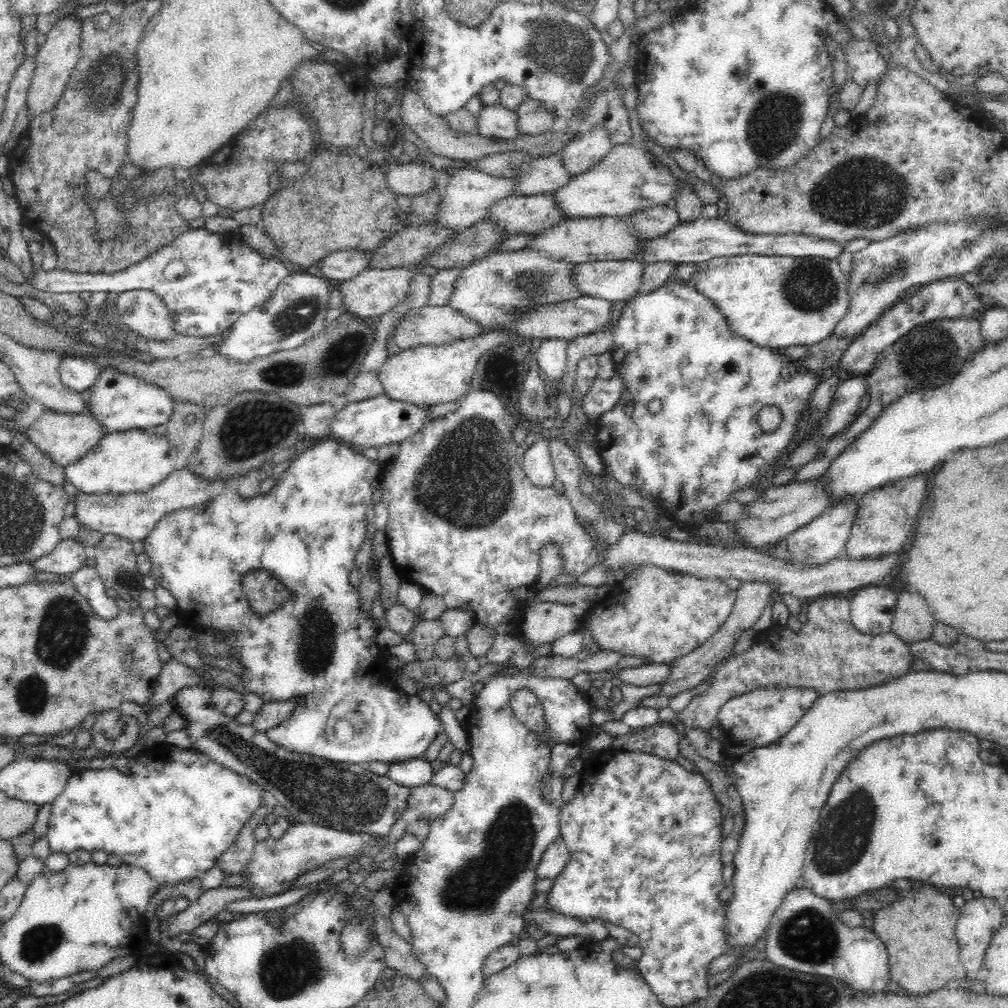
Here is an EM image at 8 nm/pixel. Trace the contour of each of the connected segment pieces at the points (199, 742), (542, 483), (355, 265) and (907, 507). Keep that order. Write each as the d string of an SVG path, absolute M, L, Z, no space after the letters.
M182 688L168 701L186 723L184 730L190 739L190 748L272 793L275 802L284 806L297 823L388 836L390 826L394 824L394 812L398 808L405 812L411 788L395 784L386 775L376 775L364 765L333 763L324 758L286 751L274 745L268 735L257 734L253 727L238 723L235 717L216 709L211 689Z
M538 437L524 454L522 468L536 487L552 487L557 478L549 444L550 440Z
M348 250L329 254L314 270L326 279L350 281L361 272L371 268L369 262L373 252Z
M925 473L910 478L892 481L887 485L869 490L857 501L858 510L852 520L850 536L846 542L842 557L854 561L879 559L903 550L905 543L912 537L912 526L925 499L928 488Z

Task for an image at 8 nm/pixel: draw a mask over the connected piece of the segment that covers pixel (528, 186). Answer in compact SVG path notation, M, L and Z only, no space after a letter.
M560 153L536 158L528 165L522 166L520 176L516 179L518 180L516 195L555 193L556 190L568 186L574 177L564 169L564 160Z

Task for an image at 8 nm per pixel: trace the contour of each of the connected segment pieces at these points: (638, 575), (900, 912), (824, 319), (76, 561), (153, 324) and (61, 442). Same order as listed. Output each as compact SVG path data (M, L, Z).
M638 565L633 575L625 575L611 586L604 602L596 602L590 614L582 614L578 630L590 631L592 641L602 652L670 665L704 646L730 616L735 600L736 590L727 587L722 579L699 579L652 565Z
M925 884L911 891L902 890L892 906L874 914L871 930L884 943L888 975L902 988L901 994L927 995L956 980L959 958L954 934L960 909L952 905L951 895L948 889Z
M740 255L733 257L712 258L712 260L699 263L697 266L697 274L694 278L693 287L700 293L710 298L710 301L716 305L716 309L720 314L724 315L725 320L730 325L730 328L743 336L746 340L757 344L758 346L767 346L768 348L785 349L788 346L812 346L821 340L827 339L833 334L834 329L841 318L848 314L850 310L849 298L849 281L844 277L844 273L840 269L840 265L836 261L820 257L804 257L792 258L782 257L780 255Z
M62 539L50 554L38 558L31 565L37 572L54 572L54 574L71 575L89 563L80 540Z
M150 289L129 290L119 293L117 307L122 316L123 323L146 339L167 341L178 334L173 327L175 324L173 324L172 313L168 311L168 307L164 305L162 299Z
M46 410L29 427L26 435L47 458L57 465L65 467L84 458L90 450L94 450L106 434L105 428L90 412L68 415Z

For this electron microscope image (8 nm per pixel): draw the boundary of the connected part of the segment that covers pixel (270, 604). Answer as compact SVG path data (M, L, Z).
M255 570L246 575L245 591L248 605L258 617L268 616L293 597L280 581L265 570Z

